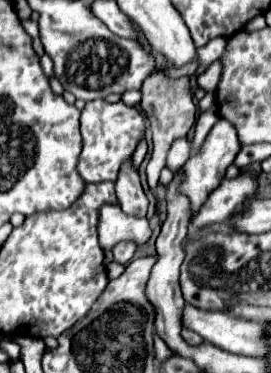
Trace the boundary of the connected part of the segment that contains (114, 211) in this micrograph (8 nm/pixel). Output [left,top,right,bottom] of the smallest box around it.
[100,206,152,252]

